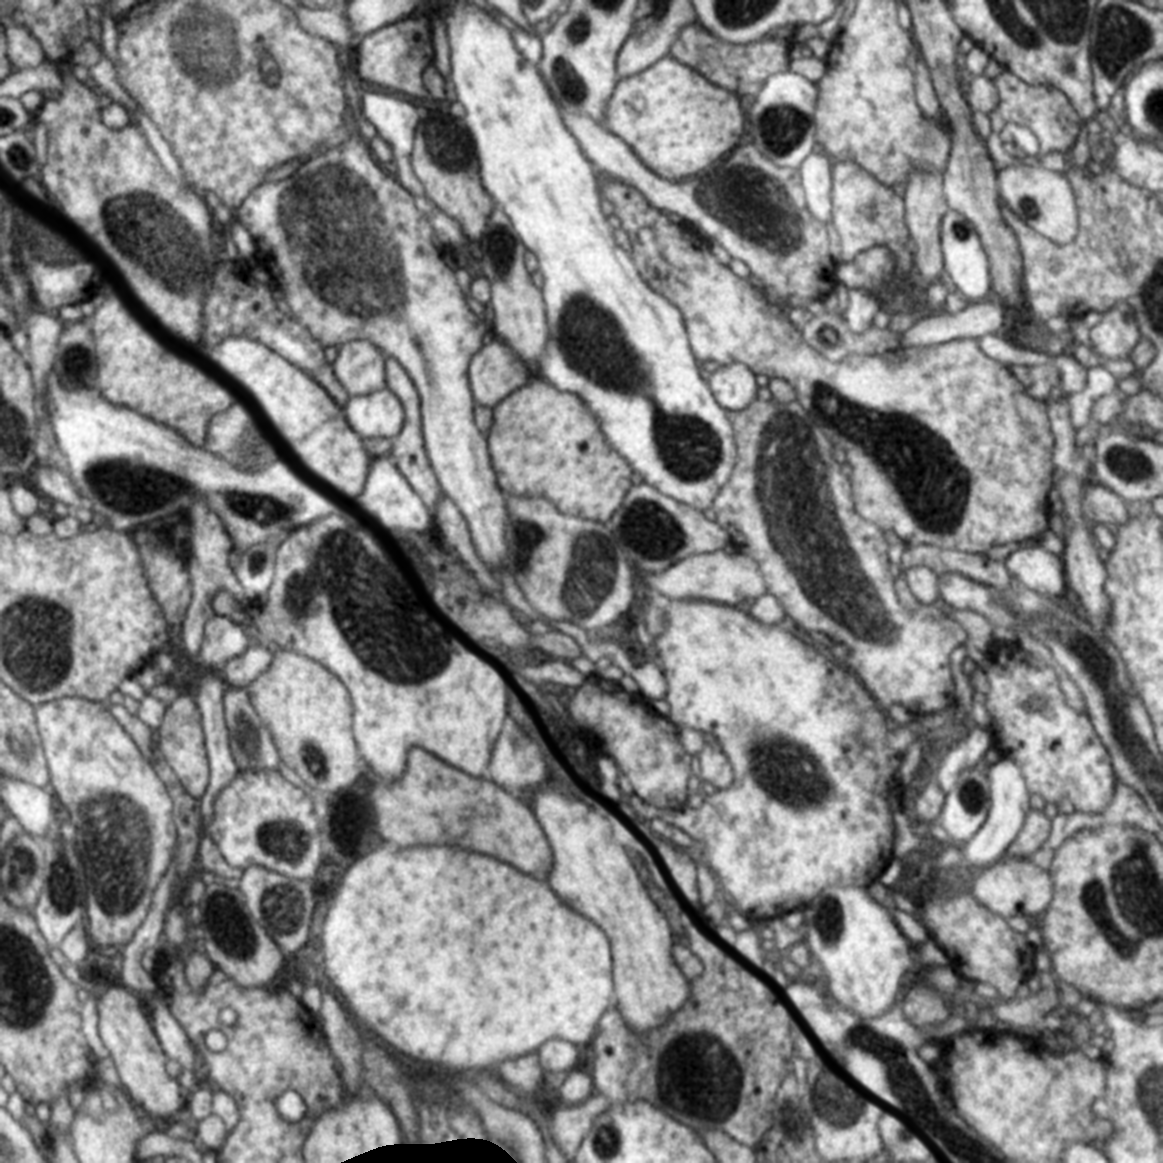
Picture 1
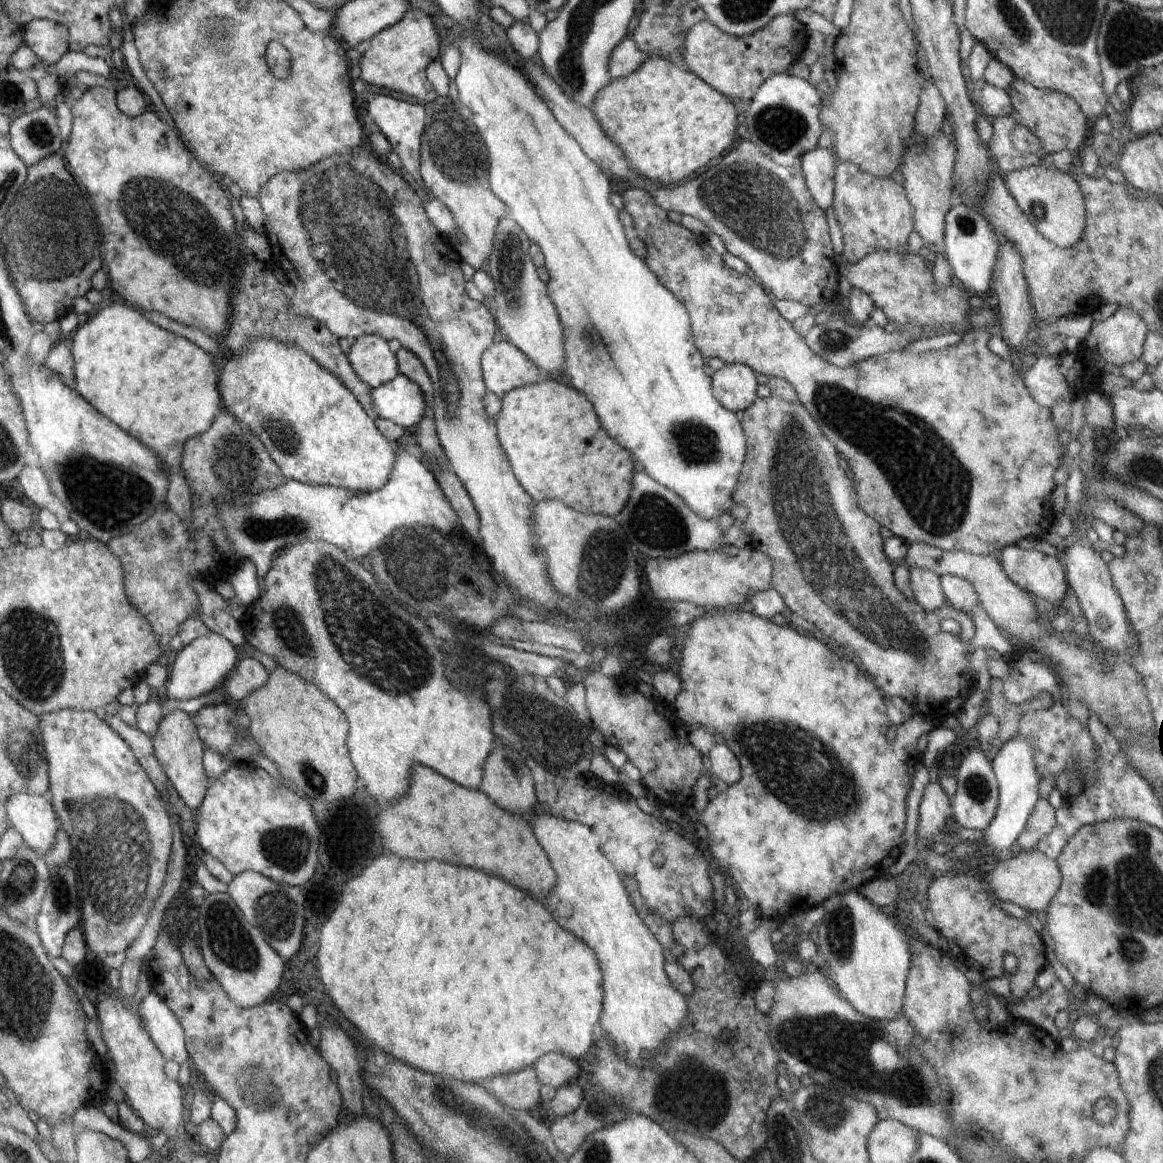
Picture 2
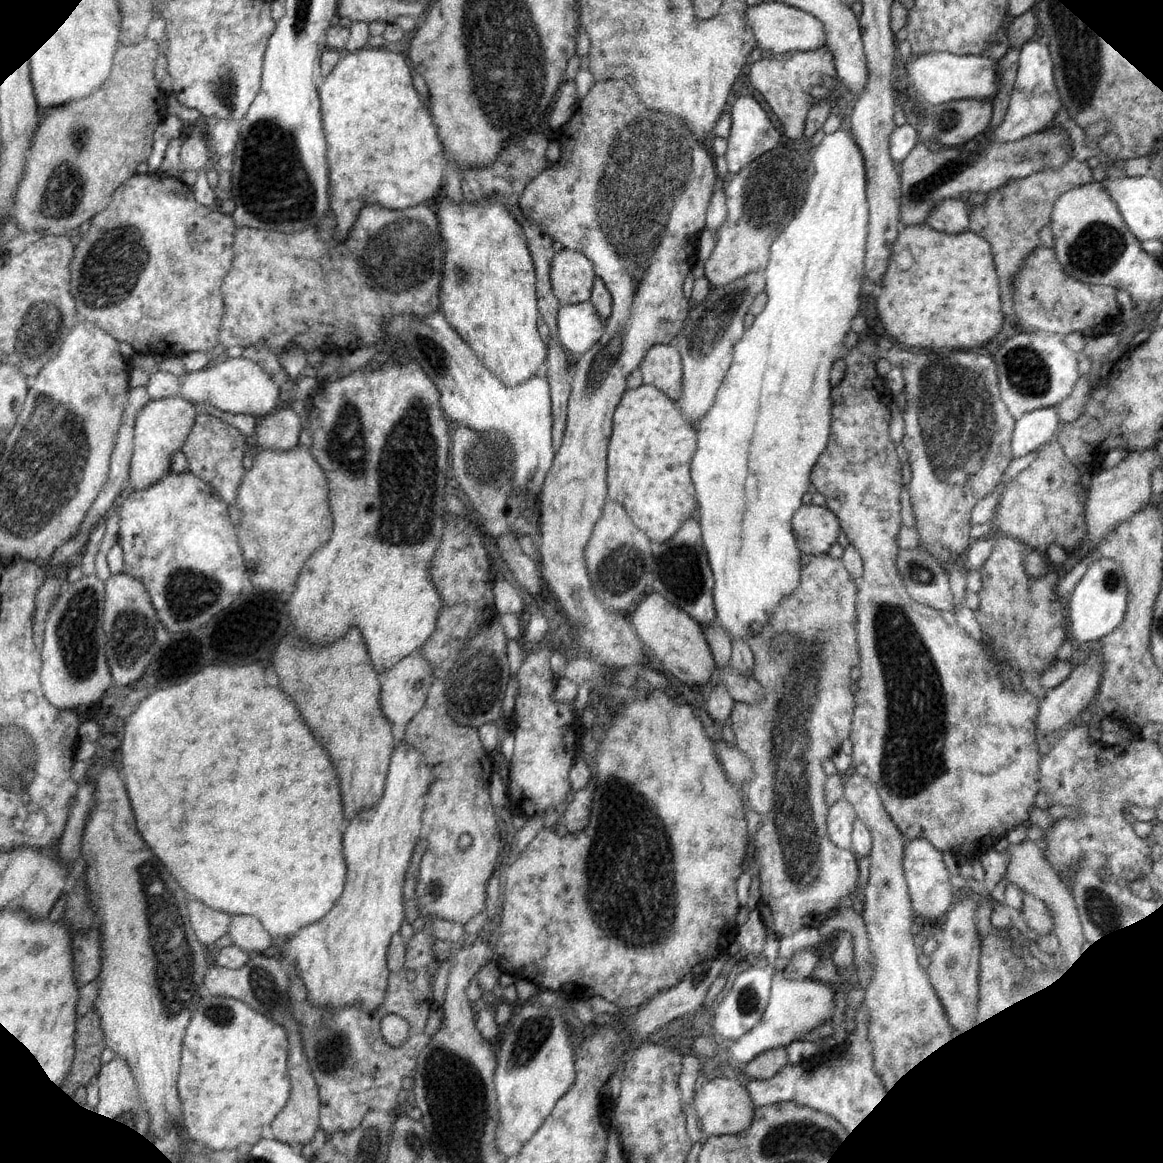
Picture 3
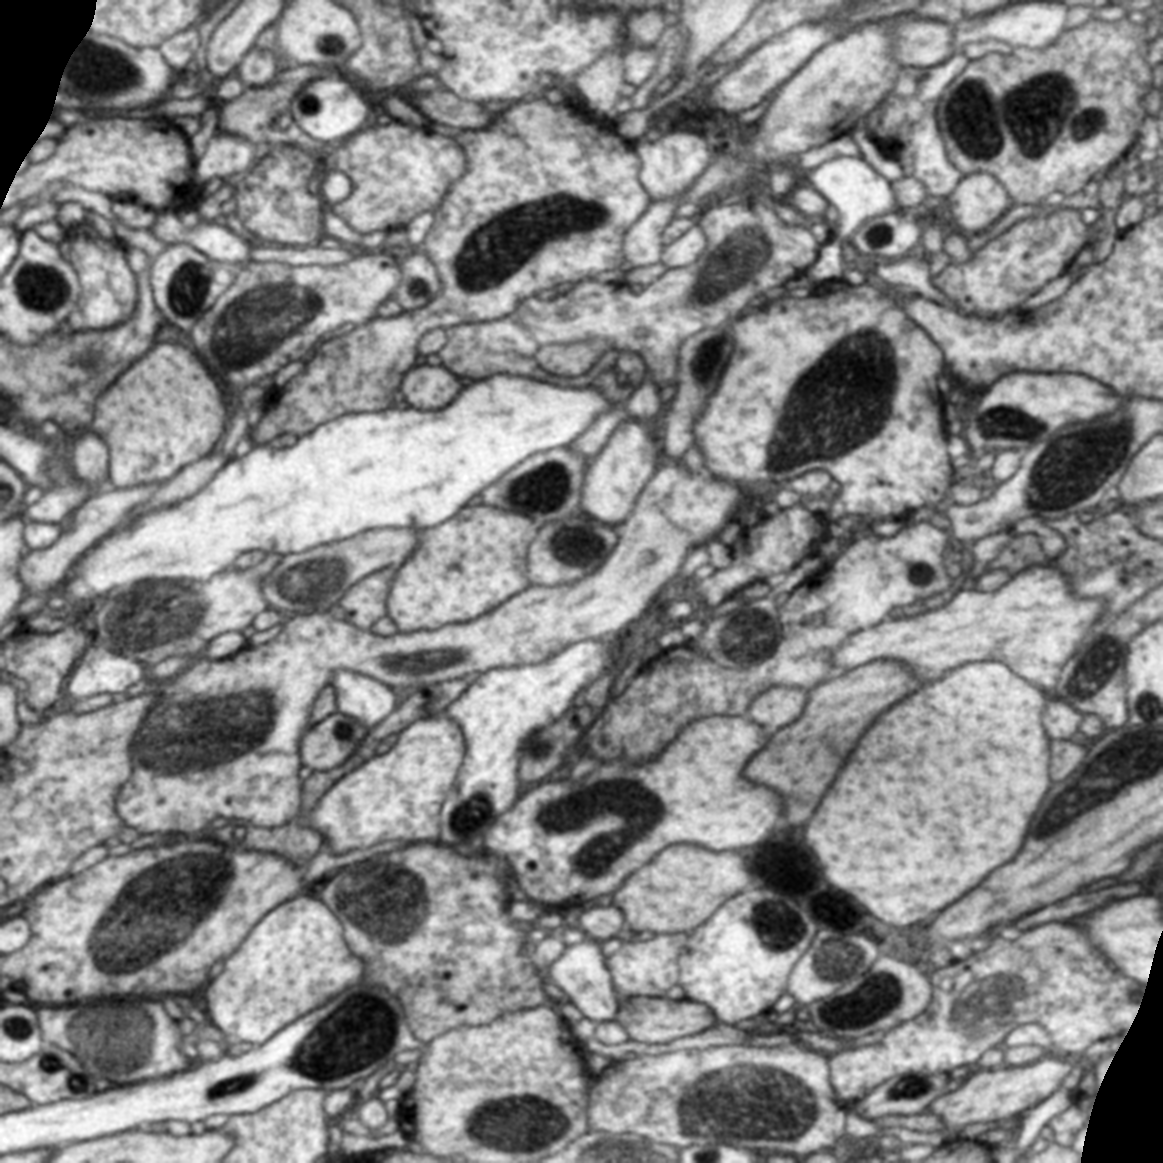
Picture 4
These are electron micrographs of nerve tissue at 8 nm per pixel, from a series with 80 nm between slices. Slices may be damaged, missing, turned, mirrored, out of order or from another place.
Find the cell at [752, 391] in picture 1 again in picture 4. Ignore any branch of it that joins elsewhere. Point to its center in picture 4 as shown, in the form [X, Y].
[428, 387]

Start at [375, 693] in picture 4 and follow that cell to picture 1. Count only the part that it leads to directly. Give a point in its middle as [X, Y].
[378, 415]

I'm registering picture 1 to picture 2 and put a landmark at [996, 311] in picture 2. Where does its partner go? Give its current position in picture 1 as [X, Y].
[995, 312]

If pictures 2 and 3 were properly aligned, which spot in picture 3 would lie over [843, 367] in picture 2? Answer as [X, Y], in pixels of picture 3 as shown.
[919, 596]

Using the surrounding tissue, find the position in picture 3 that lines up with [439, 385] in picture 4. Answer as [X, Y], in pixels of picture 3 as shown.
[808, 540]

